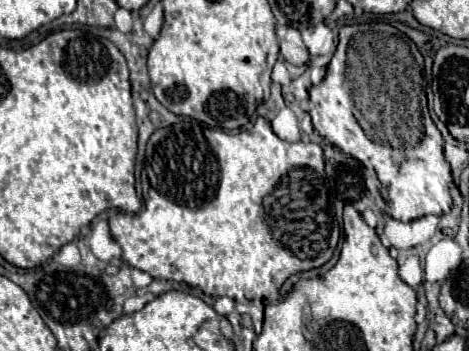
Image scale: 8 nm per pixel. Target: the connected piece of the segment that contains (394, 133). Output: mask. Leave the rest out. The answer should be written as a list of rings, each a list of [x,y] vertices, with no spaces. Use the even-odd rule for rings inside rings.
[[[391,24],[343,26],[339,30],[337,50],[327,66],[327,76],[309,90],[313,128],[321,138],[347,152],[363,167],[374,168],[377,176],[383,178],[379,182],[387,214],[401,222],[427,214],[447,214],[453,204],[449,194],[451,168],[443,158],[443,138],[431,122],[421,74],[421,52]],[[351,96],[359,122],[353,116]]]

